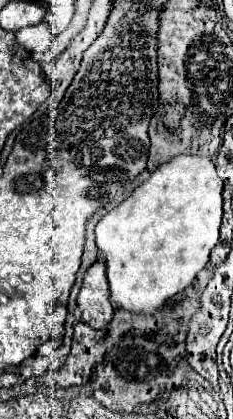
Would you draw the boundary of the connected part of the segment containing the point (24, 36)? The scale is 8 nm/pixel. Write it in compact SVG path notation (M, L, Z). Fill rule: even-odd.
M39 23L35 27L21 29L17 31L17 39L31 53L45 53L53 41L53 25Z

